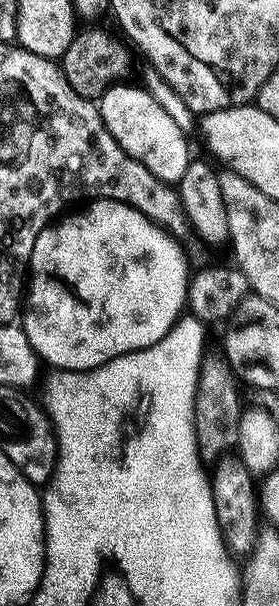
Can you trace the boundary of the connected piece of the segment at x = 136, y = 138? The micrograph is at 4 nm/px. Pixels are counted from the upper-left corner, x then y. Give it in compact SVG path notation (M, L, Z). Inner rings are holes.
M124 83L108 85L98 98L104 126L110 131L110 135L114 135L122 151L138 159L138 163L145 165L159 181L179 183L190 160L189 138L182 127L178 127L178 123L174 123L174 119L170 119L170 115L166 115L166 111L162 111L162 107L158 107L158 103L154 103L152 96L139 84L120 84Z

